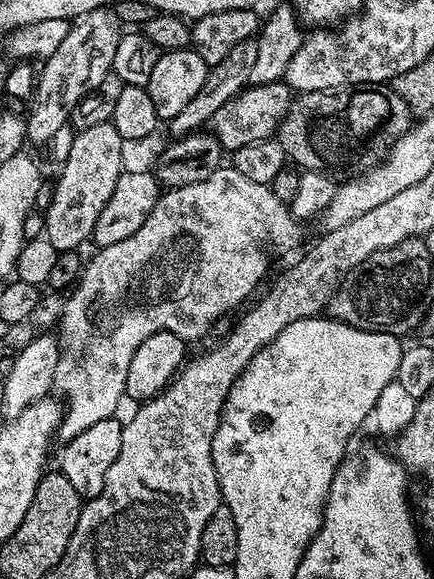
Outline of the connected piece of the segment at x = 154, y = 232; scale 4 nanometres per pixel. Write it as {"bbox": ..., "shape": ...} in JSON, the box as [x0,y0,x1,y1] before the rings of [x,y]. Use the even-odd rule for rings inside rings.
{"bbox":[52,167,301,442],"shape":[[[221,167],[204,182],[169,188],[167,191],[161,192],[154,211],[150,211],[146,223],[142,223],[142,227],[138,227],[138,231],[134,231],[134,235],[130,235],[130,239],[122,239],[122,243],[114,243],[105,249],[97,248],[96,254],[90,259],[87,258],[79,280],[76,281],[71,292],[67,294],[65,313],[58,324],[58,340],[61,351],[52,383],[55,392],[57,394],[60,392],[59,396],[66,402],[66,412],[58,430],[59,440],[65,442],[74,439],[74,435],[82,435],[82,431],[86,431],[86,427],[94,427],[94,423],[107,417],[116,417],[118,413],[116,408],[119,407],[120,401],[125,400],[126,371],[130,371],[130,359],[134,359],[134,353],[138,351],[138,347],[142,347],[142,343],[146,343],[146,339],[150,339],[158,331],[170,331],[181,337],[185,343],[192,343],[199,337],[206,336],[211,331],[212,324],[223,313],[238,308],[255,291],[256,284],[263,279],[264,272],[268,269],[268,245],[272,249],[294,248],[300,241],[300,225],[301,222],[292,214],[289,202],[278,199],[278,195],[274,195],[272,188],[262,183],[254,183],[254,179],[246,179],[246,175],[242,175],[237,169]]]}

